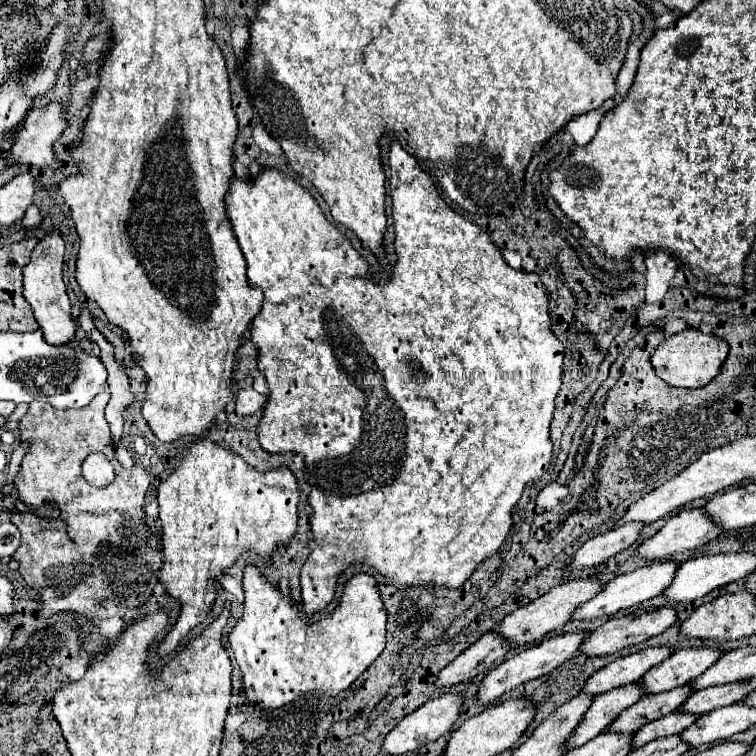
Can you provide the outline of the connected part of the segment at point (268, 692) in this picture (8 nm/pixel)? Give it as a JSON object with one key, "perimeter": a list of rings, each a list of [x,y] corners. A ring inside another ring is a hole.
{"perimeter":[[[250,563],[244,567],[242,583],[246,595],[244,613],[236,627],[230,631],[228,643],[244,677],[244,695],[250,705],[260,707],[262,711],[272,711],[288,705],[306,693],[314,693],[318,697],[338,697],[356,681],[358,675],[362,675],[374,663],[386,645],[386,611],[376,579],[366,573],[358,573],[346,583],[336,611],[318,623],[304,623],[298,617],[296,603],[292,599],[284,599],[280,589],[270,585],[268,579]]]}

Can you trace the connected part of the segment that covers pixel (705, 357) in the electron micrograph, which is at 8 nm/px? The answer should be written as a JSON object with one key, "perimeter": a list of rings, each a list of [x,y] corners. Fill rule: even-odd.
{"perimeter":[[[686,329],[682,333],[668,337],[654,351],[652,365],[656,369],[656,375],[668,385],[698,389],[698,387],[708,385],[708,381],[712,381],[720,373],[726,355],[728,355],[728,345],[724,345],[724,339],[716,335],[706,335],[698,329]]]}

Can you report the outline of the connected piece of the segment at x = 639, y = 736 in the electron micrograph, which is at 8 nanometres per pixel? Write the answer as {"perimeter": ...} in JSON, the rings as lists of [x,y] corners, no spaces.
{"perimeter":[[[674,711],[666,717],[650,721],[634,733],[634,747],[646,745],[648,741],[654,741],[658,737],[668,737],[668,735],[674,735],[674,733],[682,733],[682,729],[688,729],[698,717],[700,715],[696,715],[696,713],[678,713],[678,711]]]}

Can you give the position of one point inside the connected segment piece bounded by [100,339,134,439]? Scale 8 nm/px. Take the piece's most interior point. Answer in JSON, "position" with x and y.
{"position":[120,395]}

